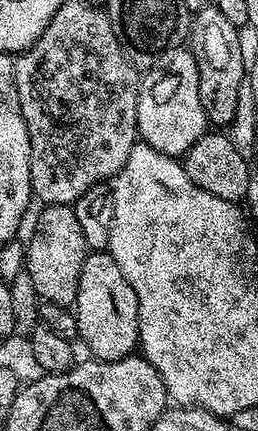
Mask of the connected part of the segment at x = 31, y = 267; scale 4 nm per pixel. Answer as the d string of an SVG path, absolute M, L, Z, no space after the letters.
M46 204L41 209L42 215L34 226L34 235L26 242L24 270L30 274L39 299L70 306L78 294L80 272L84 268L84 260L88 253L84 232L80 232L80 224L76 221L73 205Z

